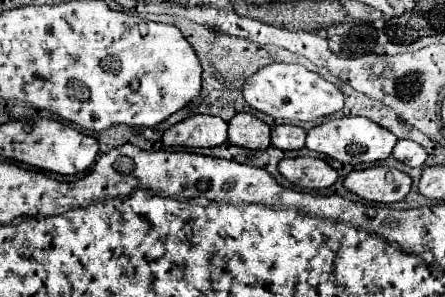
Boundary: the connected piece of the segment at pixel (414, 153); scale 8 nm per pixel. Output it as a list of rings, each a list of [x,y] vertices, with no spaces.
[[[402,139],[396,143],[394,153],[392,153],[398,161],[402,161],[408,167],[422,167],[424,161],[428,159],[428,153],[422,145],[410,141],[410,139]]]

